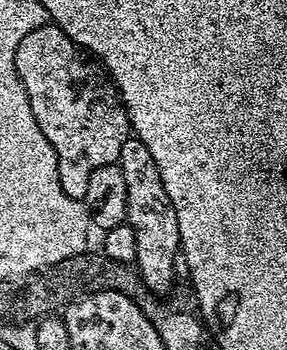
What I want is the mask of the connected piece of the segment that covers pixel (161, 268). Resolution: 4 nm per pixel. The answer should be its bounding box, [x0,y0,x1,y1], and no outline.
[118,135,181,294]

